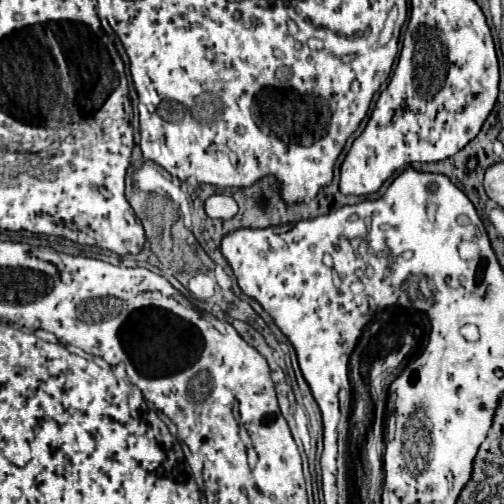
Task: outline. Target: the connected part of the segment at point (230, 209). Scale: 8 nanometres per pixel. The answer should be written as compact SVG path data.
M214 194L206 200L206 214L210 218L232 218L232 216L236 216L236 208L238 208L238 204L234 202L232 196Z

